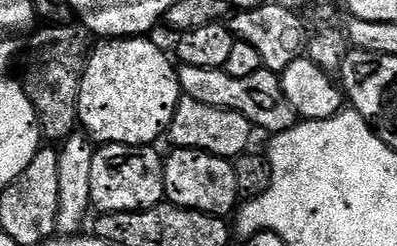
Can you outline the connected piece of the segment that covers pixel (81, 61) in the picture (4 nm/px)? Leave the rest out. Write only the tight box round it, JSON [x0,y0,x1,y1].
[23,23,91,143]

